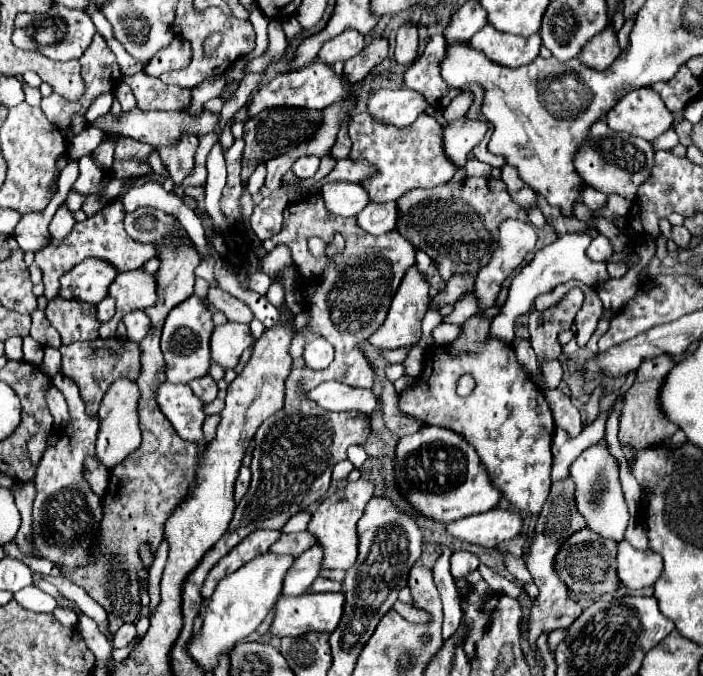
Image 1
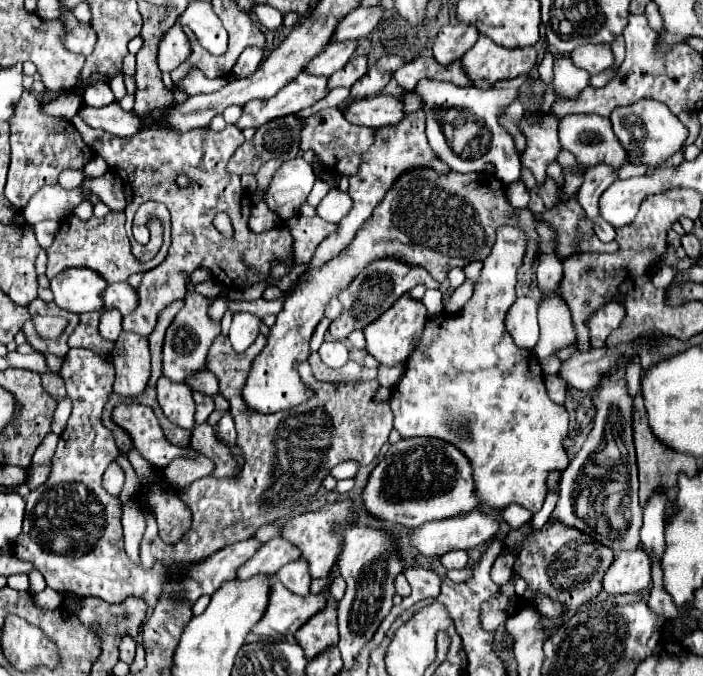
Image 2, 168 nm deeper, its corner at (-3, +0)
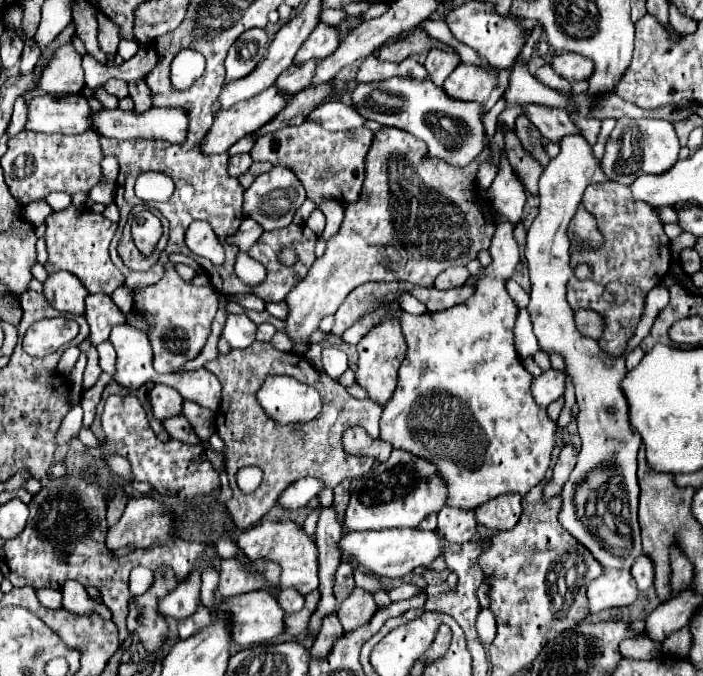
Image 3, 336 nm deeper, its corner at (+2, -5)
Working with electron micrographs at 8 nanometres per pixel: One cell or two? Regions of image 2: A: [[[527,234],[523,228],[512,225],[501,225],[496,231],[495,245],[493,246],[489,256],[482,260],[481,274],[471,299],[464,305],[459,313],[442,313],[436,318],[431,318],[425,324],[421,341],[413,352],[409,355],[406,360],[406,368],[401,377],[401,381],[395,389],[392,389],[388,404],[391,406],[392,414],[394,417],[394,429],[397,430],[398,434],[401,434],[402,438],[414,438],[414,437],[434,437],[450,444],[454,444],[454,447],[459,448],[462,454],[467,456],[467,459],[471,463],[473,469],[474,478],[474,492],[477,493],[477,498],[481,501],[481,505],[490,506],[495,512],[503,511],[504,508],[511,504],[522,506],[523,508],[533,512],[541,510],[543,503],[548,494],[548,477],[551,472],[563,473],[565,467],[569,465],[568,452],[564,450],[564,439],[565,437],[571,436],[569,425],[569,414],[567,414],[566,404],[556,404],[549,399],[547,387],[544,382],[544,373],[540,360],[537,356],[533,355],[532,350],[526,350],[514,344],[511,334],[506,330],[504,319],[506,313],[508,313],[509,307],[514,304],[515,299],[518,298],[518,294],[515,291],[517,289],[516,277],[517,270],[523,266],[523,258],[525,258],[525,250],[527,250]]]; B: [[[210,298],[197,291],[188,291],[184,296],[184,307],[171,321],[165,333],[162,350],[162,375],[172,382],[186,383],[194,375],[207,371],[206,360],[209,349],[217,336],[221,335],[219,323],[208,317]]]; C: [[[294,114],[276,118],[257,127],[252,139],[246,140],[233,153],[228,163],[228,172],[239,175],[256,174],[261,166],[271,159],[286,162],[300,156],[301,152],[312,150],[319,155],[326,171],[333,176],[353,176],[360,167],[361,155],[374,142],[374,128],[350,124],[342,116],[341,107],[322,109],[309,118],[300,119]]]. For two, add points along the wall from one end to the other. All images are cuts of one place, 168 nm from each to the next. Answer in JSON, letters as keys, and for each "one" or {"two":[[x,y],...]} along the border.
{"A":"one","B":"one","C":{"two":[[301,119],[299,133],[299,149],[301,151]]}}

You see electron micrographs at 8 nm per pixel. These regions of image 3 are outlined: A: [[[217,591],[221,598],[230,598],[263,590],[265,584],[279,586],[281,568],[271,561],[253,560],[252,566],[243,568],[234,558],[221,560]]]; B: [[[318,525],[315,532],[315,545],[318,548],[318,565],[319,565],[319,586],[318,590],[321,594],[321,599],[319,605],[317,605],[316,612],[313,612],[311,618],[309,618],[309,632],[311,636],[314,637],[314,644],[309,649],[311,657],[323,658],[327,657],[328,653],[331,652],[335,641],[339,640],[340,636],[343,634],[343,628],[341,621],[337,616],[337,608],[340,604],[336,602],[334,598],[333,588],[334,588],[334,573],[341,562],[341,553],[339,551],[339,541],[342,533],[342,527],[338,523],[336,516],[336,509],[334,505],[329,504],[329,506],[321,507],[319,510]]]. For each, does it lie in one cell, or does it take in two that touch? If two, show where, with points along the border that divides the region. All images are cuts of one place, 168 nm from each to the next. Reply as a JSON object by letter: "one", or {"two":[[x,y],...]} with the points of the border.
{"A":"one","B":{"two":[[335,611],[328,613],[320,621],[315,636]]}}

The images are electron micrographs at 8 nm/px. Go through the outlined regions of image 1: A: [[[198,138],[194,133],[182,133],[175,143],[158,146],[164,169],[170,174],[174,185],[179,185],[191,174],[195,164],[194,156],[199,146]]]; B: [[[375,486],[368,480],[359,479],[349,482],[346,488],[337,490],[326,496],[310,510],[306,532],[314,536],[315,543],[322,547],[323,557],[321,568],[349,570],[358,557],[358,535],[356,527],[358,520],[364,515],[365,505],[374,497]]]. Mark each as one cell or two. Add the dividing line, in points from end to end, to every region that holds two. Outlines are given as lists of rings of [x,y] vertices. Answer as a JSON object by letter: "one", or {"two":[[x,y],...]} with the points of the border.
{"A":"one","B":"one"}

